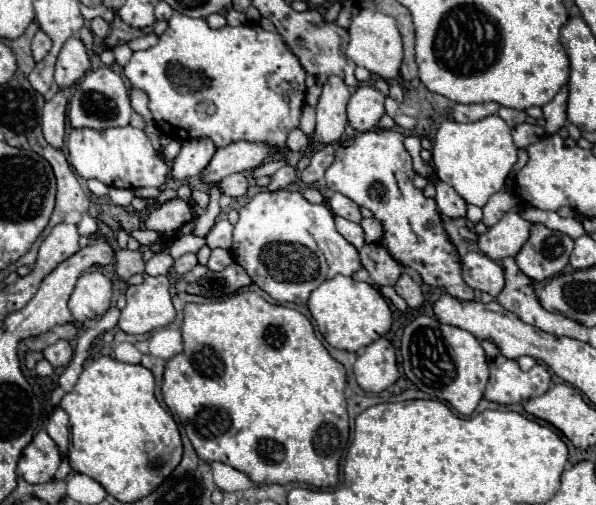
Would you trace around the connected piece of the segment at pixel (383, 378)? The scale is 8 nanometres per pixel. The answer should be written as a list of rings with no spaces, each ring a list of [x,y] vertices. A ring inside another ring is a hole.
[[[379,338],[369,344],[355,362],[357,384],[365,392],[383,392],[399,379],[395,348],[387,338]]]

